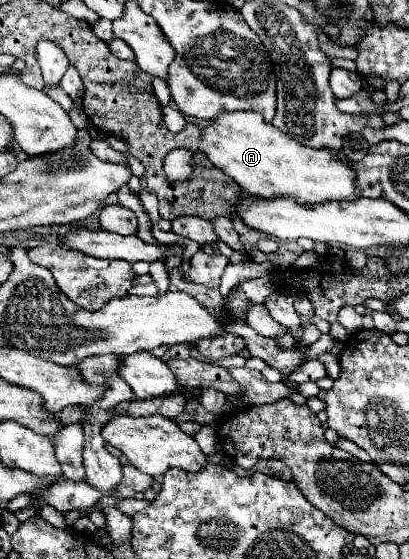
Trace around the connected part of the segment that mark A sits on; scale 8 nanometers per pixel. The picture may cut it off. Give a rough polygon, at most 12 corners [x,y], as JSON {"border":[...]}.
{"border":[[220,113],[200,151],[248,195],[360,199],[328,147]]}

